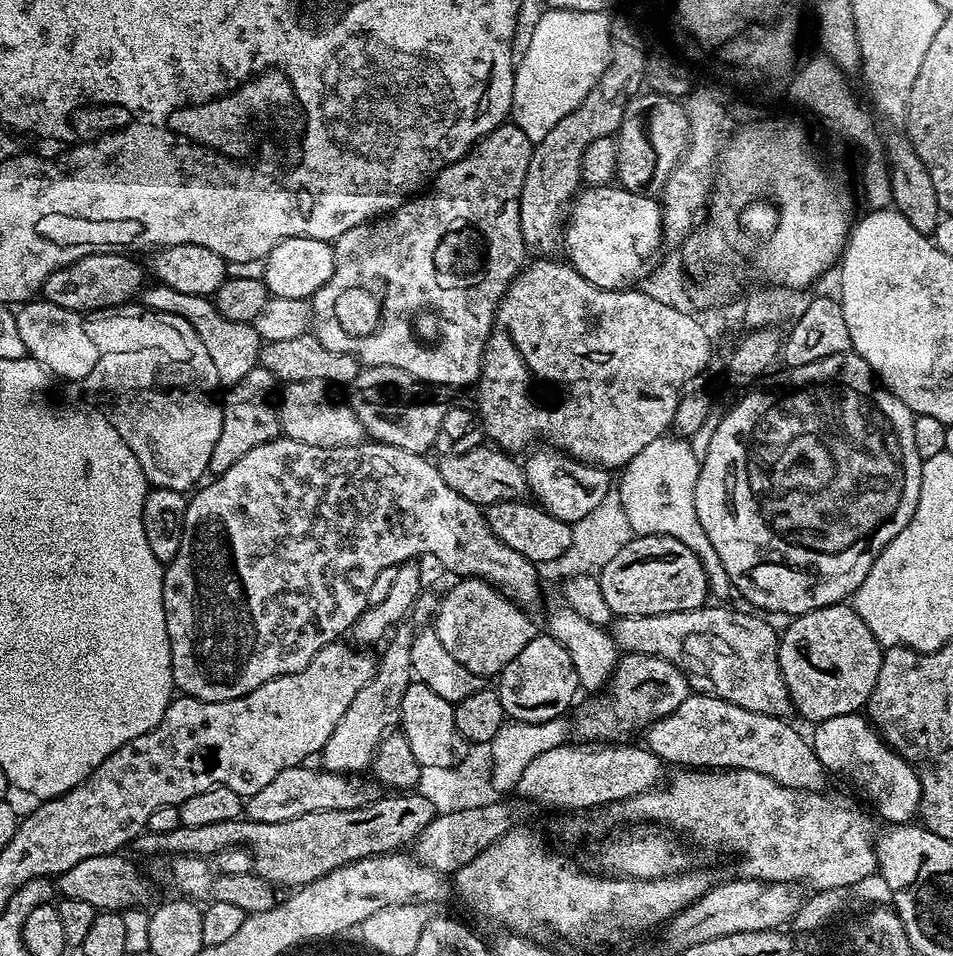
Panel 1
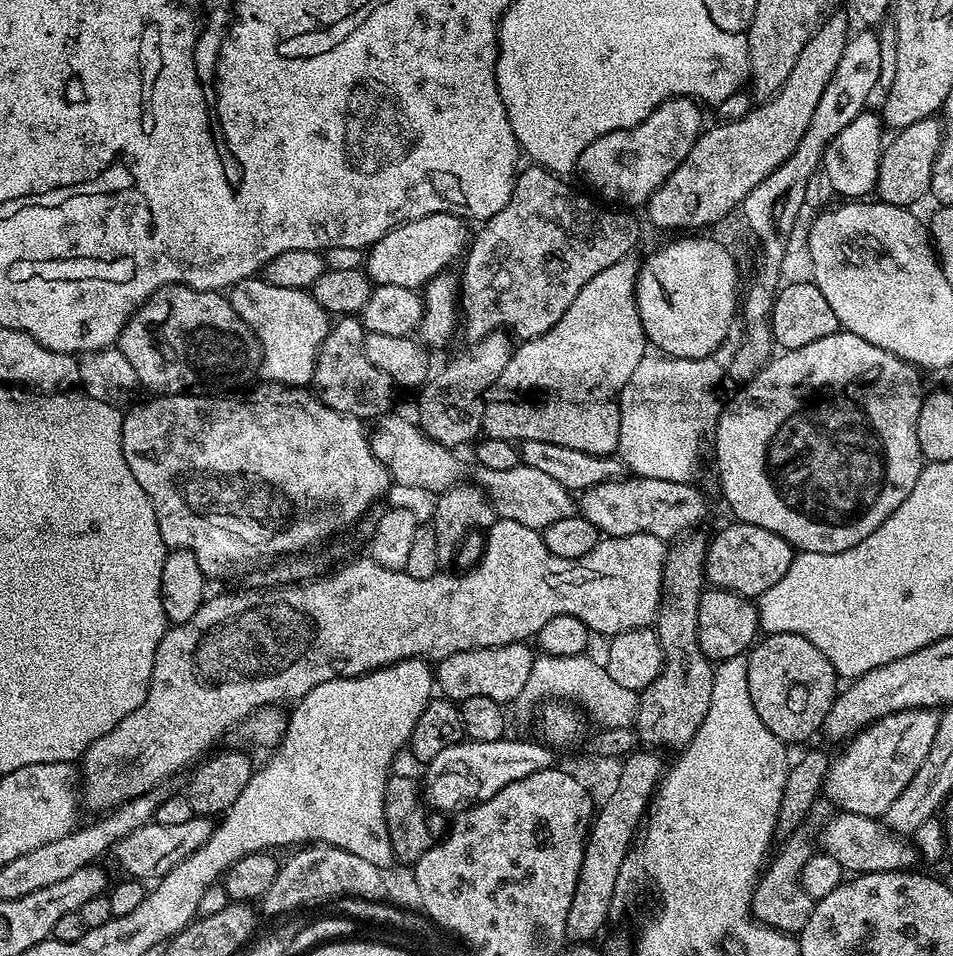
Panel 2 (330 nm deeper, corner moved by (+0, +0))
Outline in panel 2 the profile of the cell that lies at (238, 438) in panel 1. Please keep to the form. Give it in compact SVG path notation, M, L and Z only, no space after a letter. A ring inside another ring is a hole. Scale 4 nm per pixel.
M341 316L335 321L334 327L328 333L326 342L320 347L321 357L332 368L336 368L336 376L332 372L324 373L318 370L312 376L315 395L319 401L330 410L347 413L355 416L363 422L372 422L385 414L391 413L392 390L394 383L378 366L370 362L364 349L364 337L366 329L356 316ZM368 388L368 400L364 397L364 391Z

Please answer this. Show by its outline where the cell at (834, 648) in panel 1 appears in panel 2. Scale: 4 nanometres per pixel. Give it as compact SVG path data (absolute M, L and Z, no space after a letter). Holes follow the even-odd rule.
M798 634L765 635L748 656L748 681L750 702L754 702L758 718L766 722L770 734L788 746L800 744L823 729L826 714L838 695L834 666L818 646Z

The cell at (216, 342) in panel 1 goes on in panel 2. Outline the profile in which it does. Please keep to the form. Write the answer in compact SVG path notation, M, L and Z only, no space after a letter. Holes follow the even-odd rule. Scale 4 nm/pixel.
M249 278L232 285L227 298L246 326L254 330L261 344L263 379L290 387L311 385L312 376L318 371L316 360L321 359L320 347L334 327L330 313L318 303L311 291L302 288L286 290L286 286L270 286L270 282L263 278Z

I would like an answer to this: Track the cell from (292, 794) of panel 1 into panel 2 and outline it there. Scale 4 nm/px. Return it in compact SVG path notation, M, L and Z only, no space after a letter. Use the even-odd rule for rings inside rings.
M193 815L190 822L182 822L178 826L162 826L155 822L146 826L138 826L134 834L126 834L116 843L114 857L125 877L141 882L159 881L178 862L182 862L190 854L194 854L210 838L214 824L211 819Z

